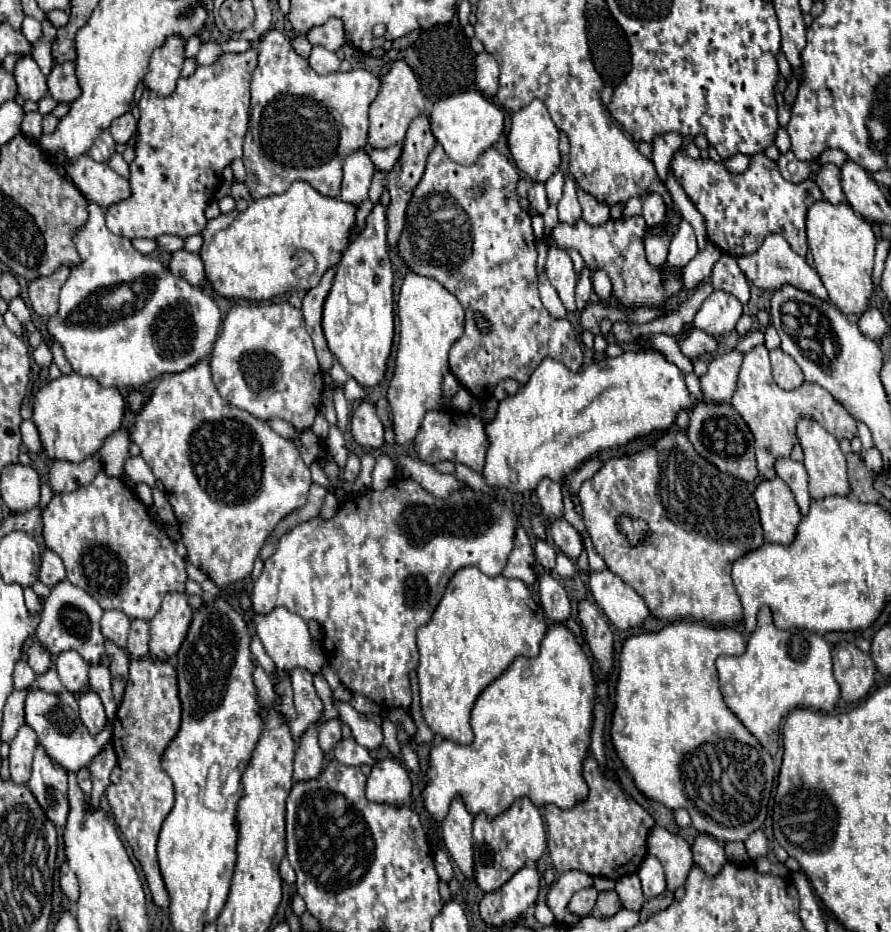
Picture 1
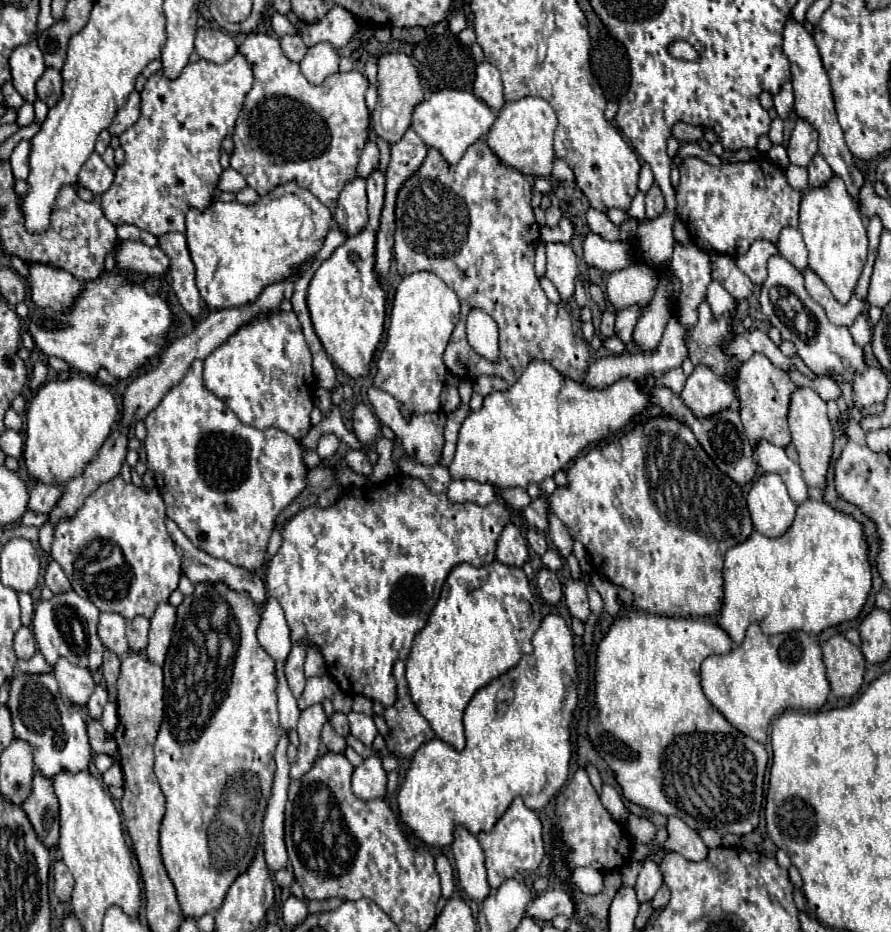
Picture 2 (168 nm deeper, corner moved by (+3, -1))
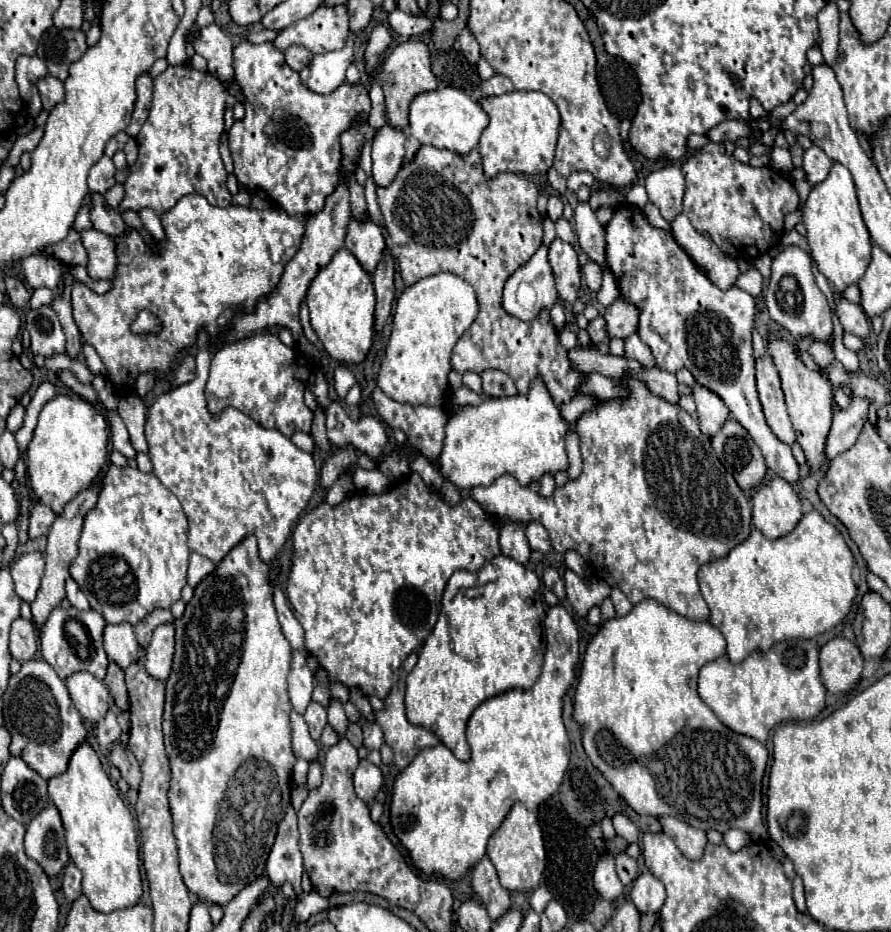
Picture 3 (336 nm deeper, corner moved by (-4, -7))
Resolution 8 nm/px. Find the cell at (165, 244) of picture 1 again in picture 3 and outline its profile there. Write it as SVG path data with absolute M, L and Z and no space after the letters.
M93 192L91 194L91 208L89 216L93 222L93 228L107 234L107 236L121 236L127 230L127 224L123 222L121 214L109 206L105 206L103 196Z

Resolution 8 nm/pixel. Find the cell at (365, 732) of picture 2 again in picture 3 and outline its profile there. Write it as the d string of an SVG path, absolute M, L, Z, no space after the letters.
M365 722L363 724L363 744L369 750L379 750L383 746L383 732L375 722Z

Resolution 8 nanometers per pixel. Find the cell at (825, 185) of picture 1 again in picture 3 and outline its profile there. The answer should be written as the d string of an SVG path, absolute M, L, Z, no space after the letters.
M811 146L805 150L803 154L803 170L805 170L805 176L807 176L807 182L811 186L823 182L831 170L831 158L819 148L819 146Z

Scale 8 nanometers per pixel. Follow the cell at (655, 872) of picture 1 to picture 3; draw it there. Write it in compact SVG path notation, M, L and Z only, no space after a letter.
M643 872L635 878L633 890L631 890L631 902L641 914L647 912L659 912L665 902L665 886L661 880L657 880L653 874Z

